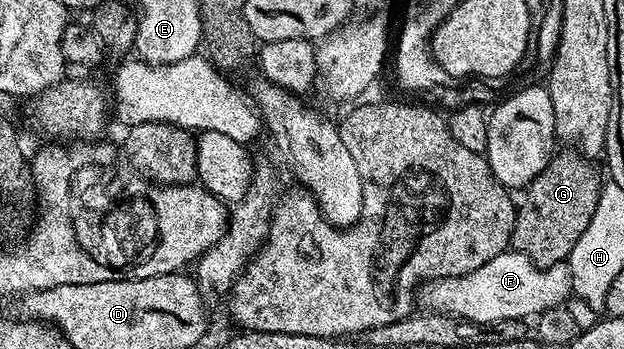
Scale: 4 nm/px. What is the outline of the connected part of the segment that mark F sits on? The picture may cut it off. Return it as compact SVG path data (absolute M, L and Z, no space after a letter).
M509 249L502 254L491 258L486 265L480 266L472 274L459 275L456 278L435 280L421 288L425 299L430 303L429 308L435 312L445 313L458 319L487 325L496 324L502 320L525 319L534 313L560 307L571 296L573 287L573 273L570 271L567 260L551 263L546 266L537 265L533 256L527 252Z

